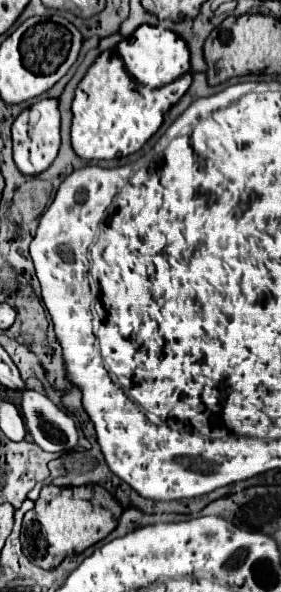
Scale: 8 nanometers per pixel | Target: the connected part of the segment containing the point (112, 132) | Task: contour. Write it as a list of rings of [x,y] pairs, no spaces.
[[[115,50],[103,52],[89,68],[75,90],[71,142],[83,160],[111,160],[137,152],[163,124],[165,110],[171,108],[191,86],[191,74],[161,88],[141,86],[125,68]]]

